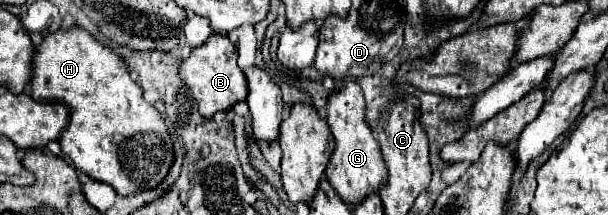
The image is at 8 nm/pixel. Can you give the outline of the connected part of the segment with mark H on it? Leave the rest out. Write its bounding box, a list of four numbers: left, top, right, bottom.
[31,25,173,195]

